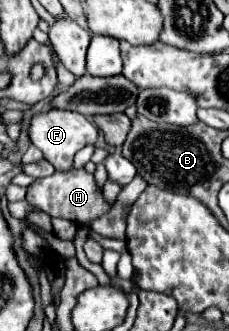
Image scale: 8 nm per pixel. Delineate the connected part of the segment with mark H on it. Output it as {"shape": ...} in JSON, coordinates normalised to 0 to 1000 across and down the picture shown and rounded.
{"shape":[[[314,511],[297,523],[245,517],[218,535],[157,541],[122,565],[114,607],[140,613],[140,619],[157,619],[166,631],[183,631],[192,644],[210,644],[218,656],[297,662],[297,668],[323,668],[332,680],[393,680],[410,662],[463,650],[480,637],[480,625],[489,625],[489,613],[472,613],[454,601],[445,571],[428,565],[410,529],[384,523],[384,517],[367,517],[367,511]]]}

